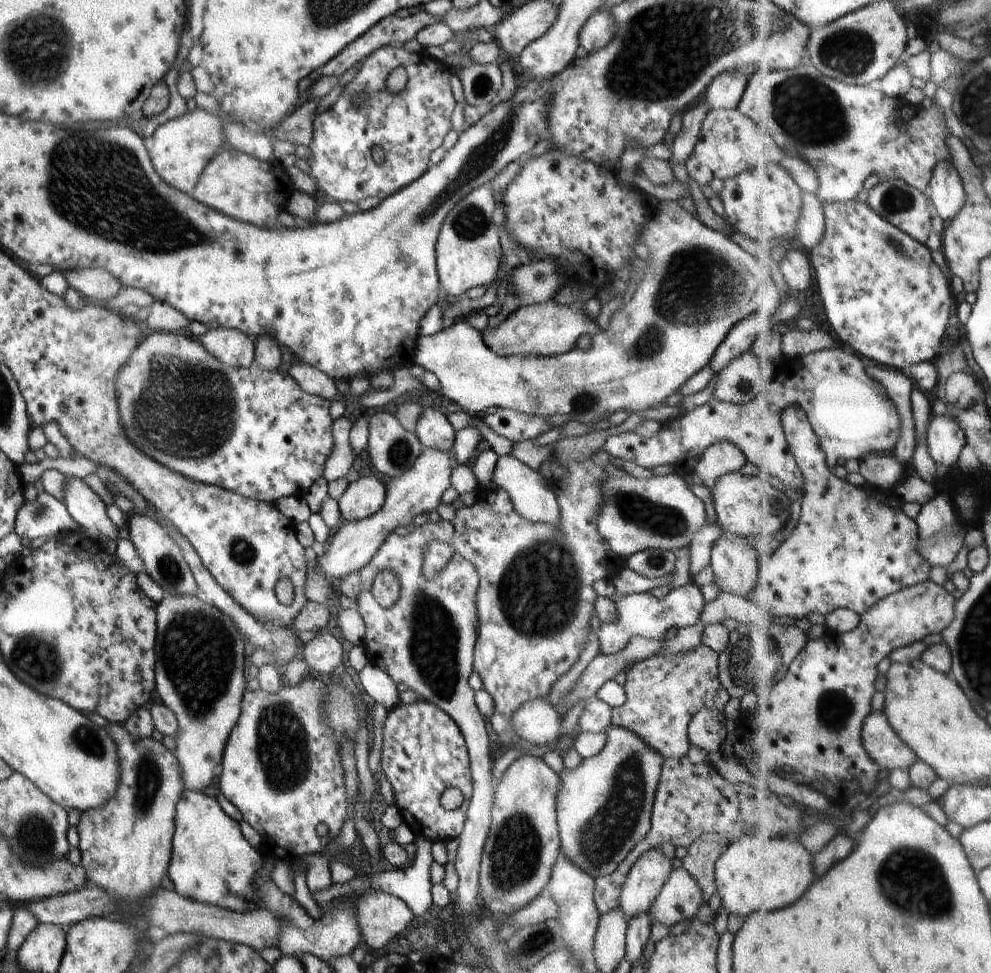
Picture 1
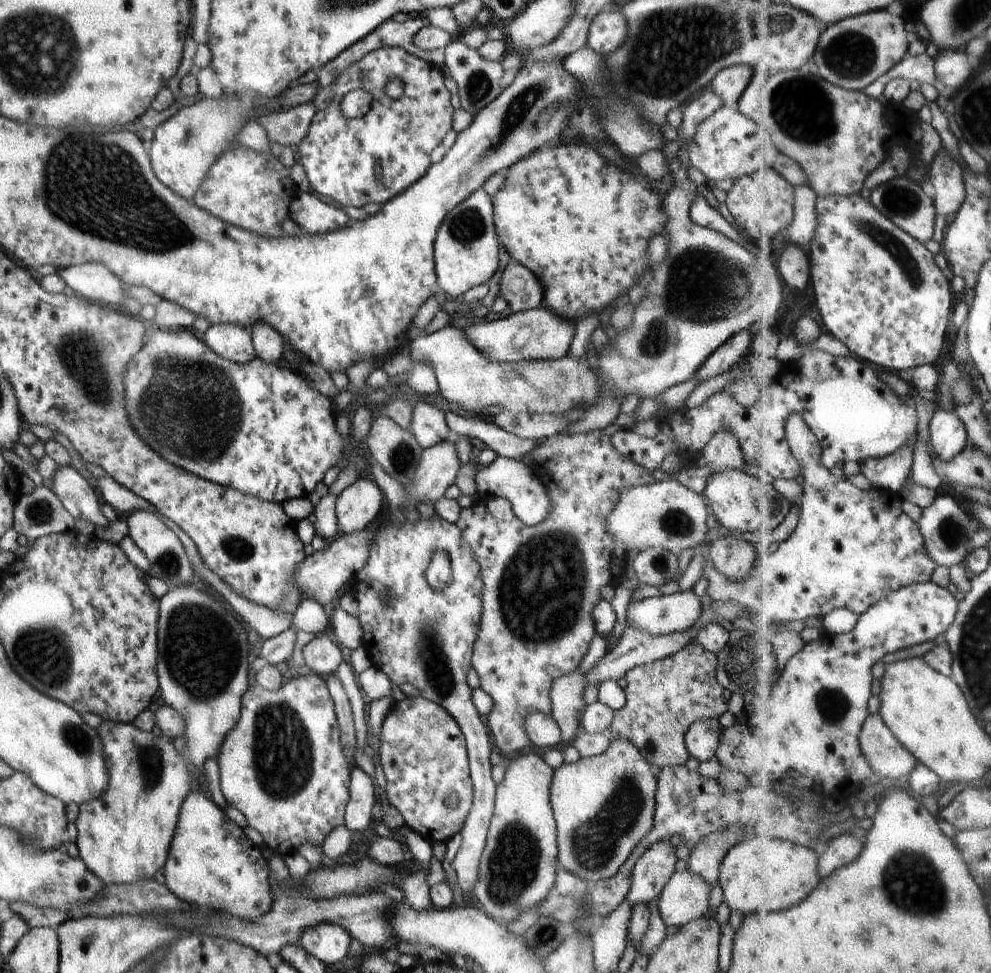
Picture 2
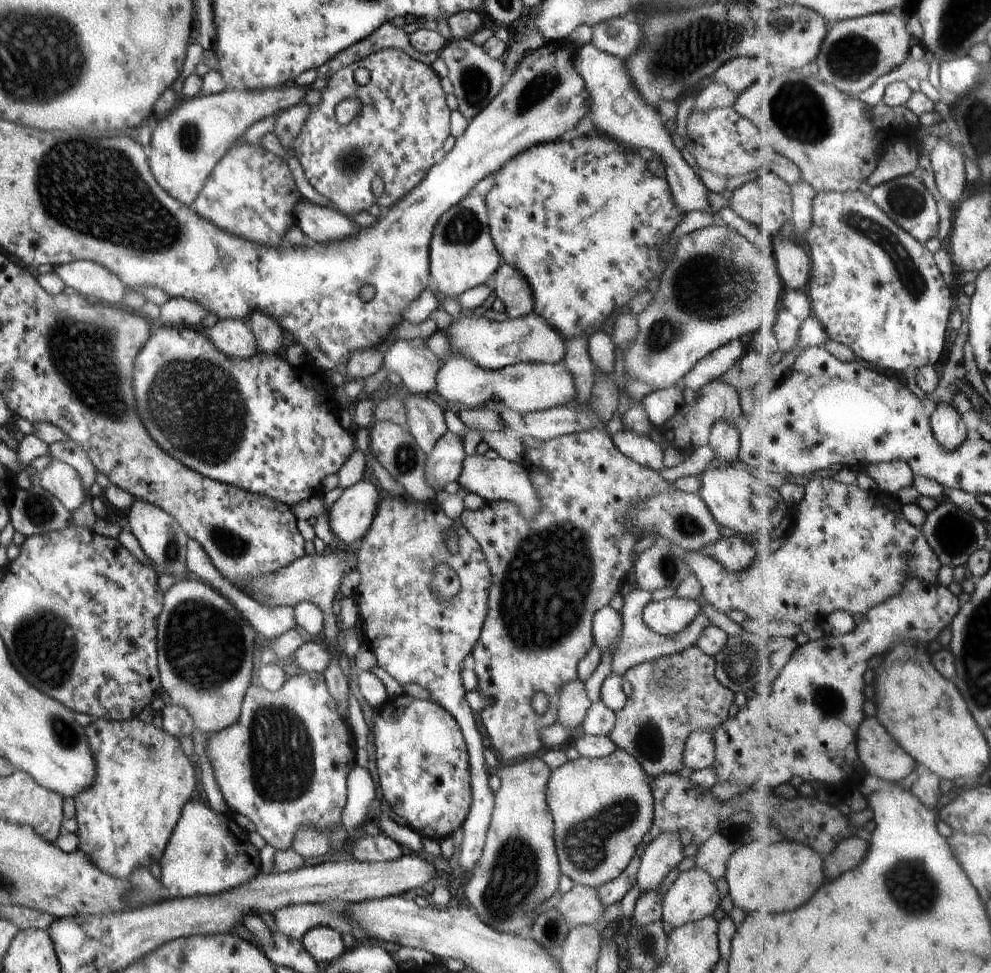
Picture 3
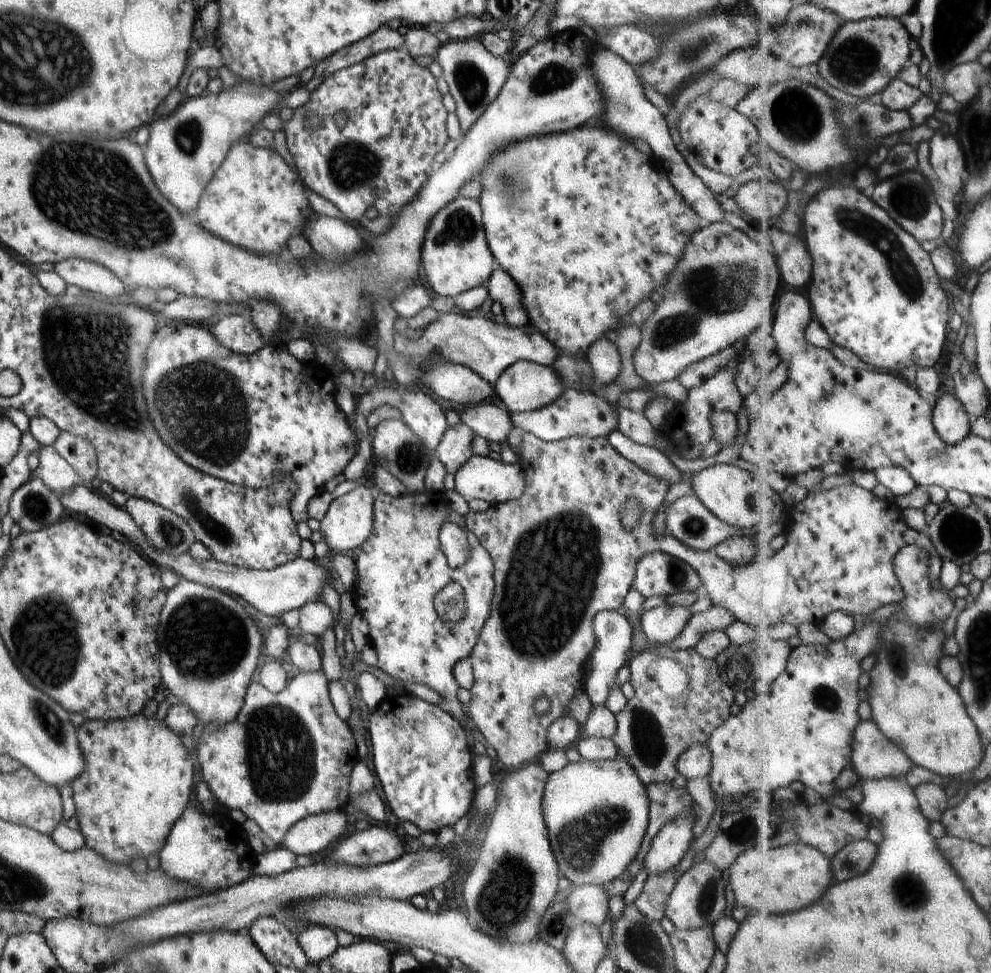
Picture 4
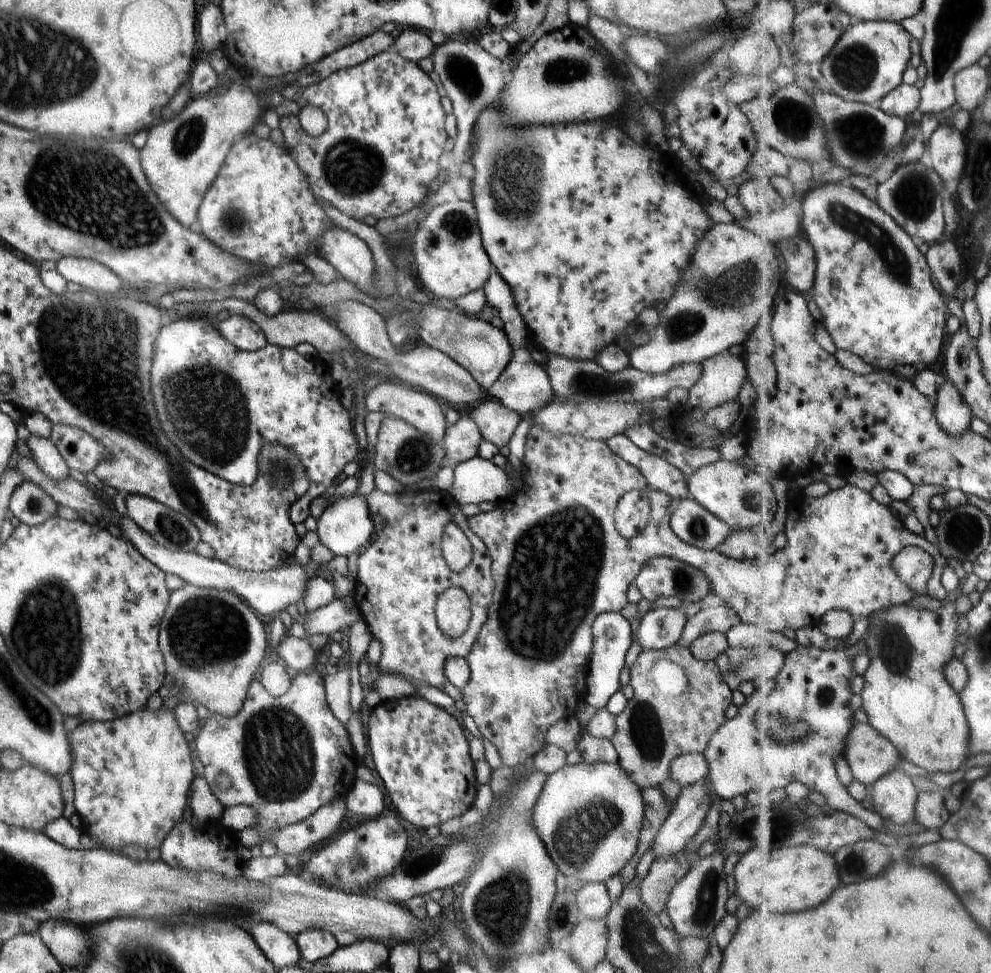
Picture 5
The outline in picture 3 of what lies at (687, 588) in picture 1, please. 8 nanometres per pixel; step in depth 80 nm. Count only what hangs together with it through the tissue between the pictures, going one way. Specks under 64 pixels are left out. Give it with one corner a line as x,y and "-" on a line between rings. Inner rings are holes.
674,596
661,601
650,600
643,608
641,616
653,633
669,637
694,624
695,616
701,610
697,601

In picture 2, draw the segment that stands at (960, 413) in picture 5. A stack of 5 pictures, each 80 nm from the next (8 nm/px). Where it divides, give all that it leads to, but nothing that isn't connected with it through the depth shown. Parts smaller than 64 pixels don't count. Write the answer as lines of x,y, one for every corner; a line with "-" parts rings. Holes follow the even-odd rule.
937,408
931,433
931,448
936,457
952,460
969,446
968,428
956,411

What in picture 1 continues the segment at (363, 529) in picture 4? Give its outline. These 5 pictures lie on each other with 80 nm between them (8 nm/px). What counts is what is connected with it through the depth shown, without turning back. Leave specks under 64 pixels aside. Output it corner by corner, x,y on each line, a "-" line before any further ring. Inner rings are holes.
364,476
351,482
337,502
343,522
374,516
385,505
386,495
385,484
376,476

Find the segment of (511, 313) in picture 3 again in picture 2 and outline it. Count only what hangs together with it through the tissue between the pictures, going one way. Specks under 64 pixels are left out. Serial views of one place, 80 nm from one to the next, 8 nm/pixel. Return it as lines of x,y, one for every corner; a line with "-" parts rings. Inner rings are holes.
510,260
502,272
498,296
502,296
506,300
513,313
521,313
541,306
543,290
530,270
516,261

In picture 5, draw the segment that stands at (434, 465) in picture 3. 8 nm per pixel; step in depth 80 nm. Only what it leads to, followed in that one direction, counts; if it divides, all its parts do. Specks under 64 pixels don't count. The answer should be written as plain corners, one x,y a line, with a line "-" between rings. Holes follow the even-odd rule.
464,416
458,422
447,425
443,438
443,449
452,467
478,455
478,446
482,440
476,423

